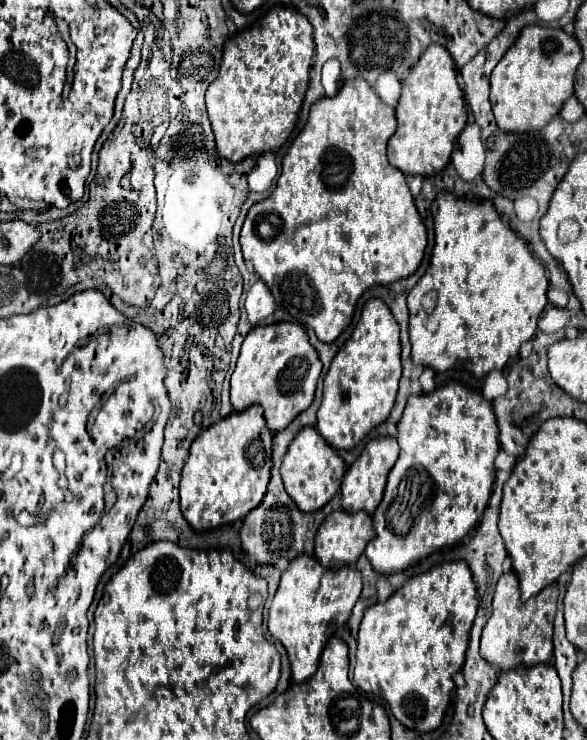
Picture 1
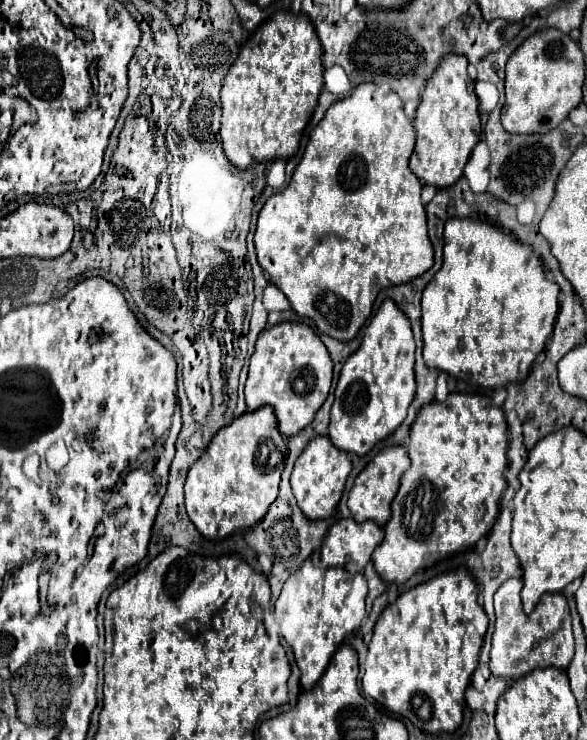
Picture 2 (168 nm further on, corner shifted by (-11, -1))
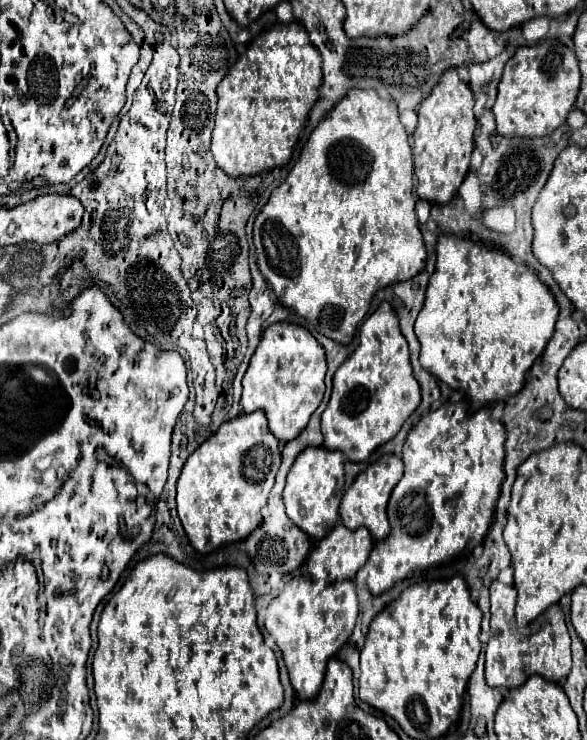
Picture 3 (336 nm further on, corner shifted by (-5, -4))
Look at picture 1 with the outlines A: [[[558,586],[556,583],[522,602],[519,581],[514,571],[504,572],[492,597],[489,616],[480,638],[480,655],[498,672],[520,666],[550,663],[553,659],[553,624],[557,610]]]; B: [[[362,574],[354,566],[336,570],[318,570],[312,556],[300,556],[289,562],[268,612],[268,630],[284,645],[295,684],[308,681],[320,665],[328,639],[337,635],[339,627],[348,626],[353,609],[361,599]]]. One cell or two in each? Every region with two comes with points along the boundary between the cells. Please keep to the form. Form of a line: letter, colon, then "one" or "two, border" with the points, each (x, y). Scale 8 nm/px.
A: one
B: one

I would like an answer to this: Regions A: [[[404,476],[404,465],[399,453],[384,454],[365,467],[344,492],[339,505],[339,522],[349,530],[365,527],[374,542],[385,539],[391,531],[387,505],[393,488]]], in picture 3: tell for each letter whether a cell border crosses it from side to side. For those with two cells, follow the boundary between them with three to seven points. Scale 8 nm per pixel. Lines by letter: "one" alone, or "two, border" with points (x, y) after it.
A: one

